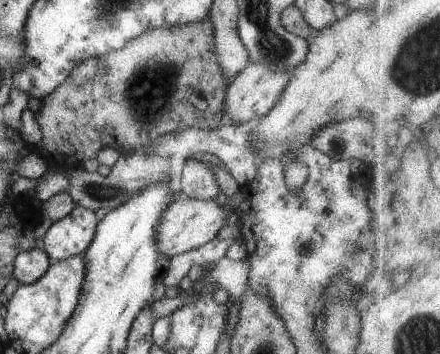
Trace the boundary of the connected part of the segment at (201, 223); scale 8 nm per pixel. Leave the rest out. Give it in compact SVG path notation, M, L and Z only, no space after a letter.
M181 196L161 213L156 226L156 247L160 253L169 258L196 249L217 237L228 215L215 200L197 200Z

